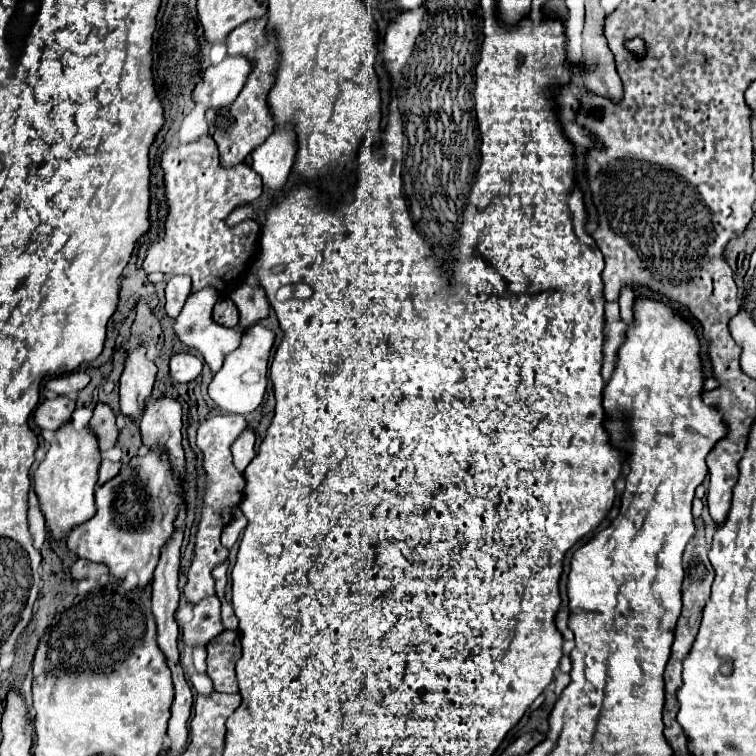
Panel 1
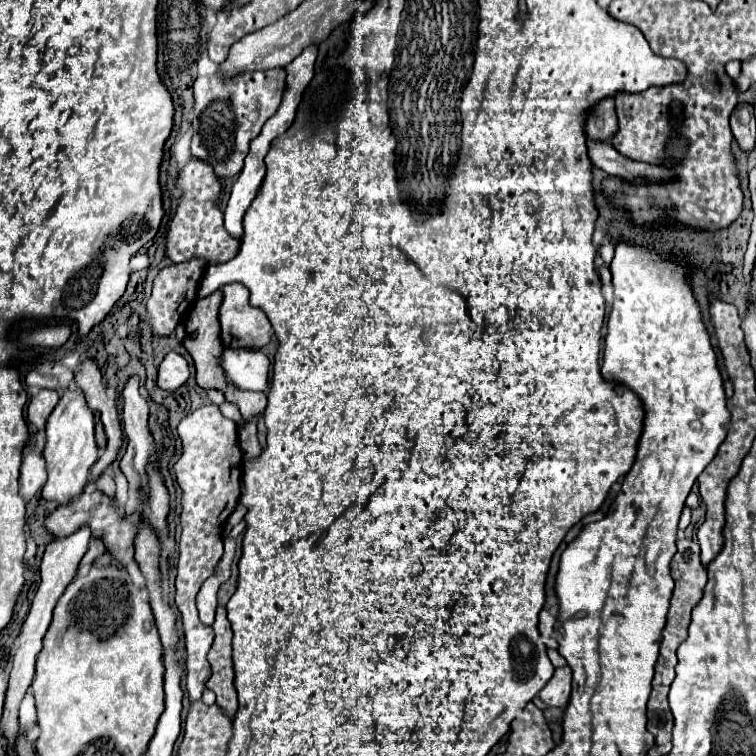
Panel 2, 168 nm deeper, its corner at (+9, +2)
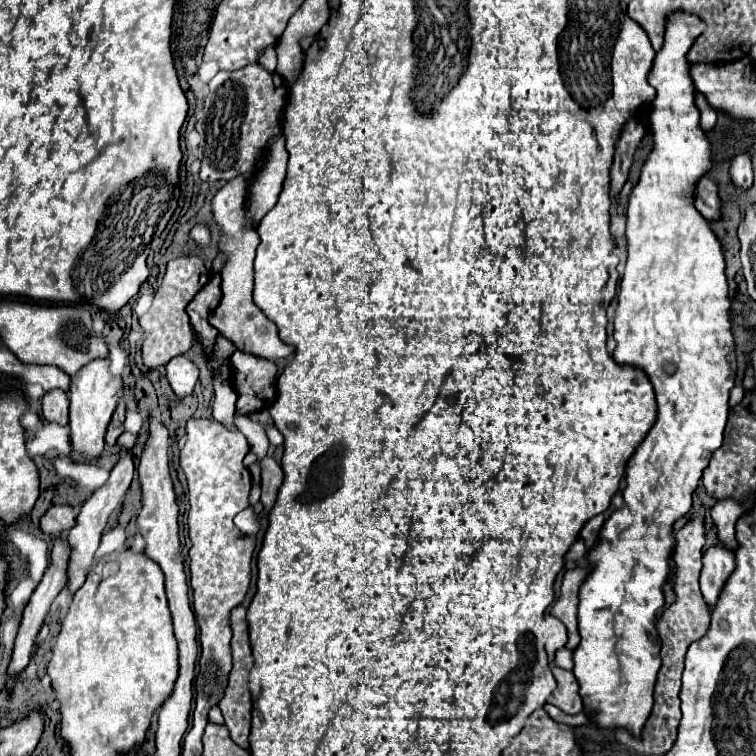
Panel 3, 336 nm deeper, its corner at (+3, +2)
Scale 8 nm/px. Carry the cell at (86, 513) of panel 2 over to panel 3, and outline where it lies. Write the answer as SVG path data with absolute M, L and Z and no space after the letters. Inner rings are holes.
M61 505L61 507L51 507L43 519L41 519L41 529L47 535L57 535L59 531L67 531L75 525L77 519L77 509L71 505Z

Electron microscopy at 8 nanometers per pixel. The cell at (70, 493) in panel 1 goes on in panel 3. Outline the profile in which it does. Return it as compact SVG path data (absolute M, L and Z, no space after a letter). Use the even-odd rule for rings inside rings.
M97 359L85 365L69 387L69 441L71 463L93 463L103 451L103 437L115 409L115 393L123 387L121 379L113 379L109 373L109 359Z

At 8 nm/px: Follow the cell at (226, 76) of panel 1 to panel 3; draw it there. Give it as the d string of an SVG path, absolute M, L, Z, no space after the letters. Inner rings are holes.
M269 45L269 47L261 49L257 63L259 63L263 69L267 69L267 71L275 71L275 67L277 67L277 53L275 53L275 45Z

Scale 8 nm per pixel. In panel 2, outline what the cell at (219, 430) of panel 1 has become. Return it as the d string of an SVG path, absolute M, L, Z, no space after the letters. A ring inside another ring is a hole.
M205 405L189 415L185 415L177 427L181 439L181 457L173 465L177 483L183 491L181 495L181 543L179 543L179 563L177 563L177 593L175 603L181 611L185 647L187 647L187 691L189 701L199 701L205 683L211 675L207 653L215 631L199 621L195 597L207 577L215 573L215 565L223 555L223 527L227 517L235 511L239 501L241 483L241 461L243 453L237 439L237 425L223 417L217 405Z

